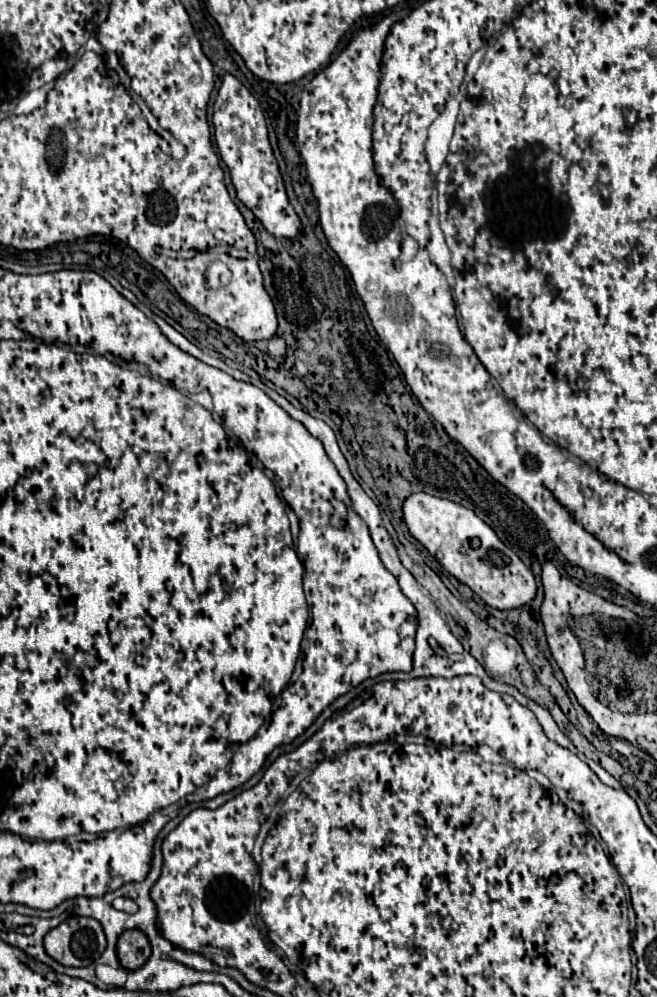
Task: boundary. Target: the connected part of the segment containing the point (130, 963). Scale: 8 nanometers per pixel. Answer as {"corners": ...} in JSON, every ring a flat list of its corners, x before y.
{"corners":[[130,929,124,931,118,939,116,945,116,953,118,953,118,961,126,971,136,971,140,969,146,959,150,957,150,941,148,937,138,931,138,929]]}

